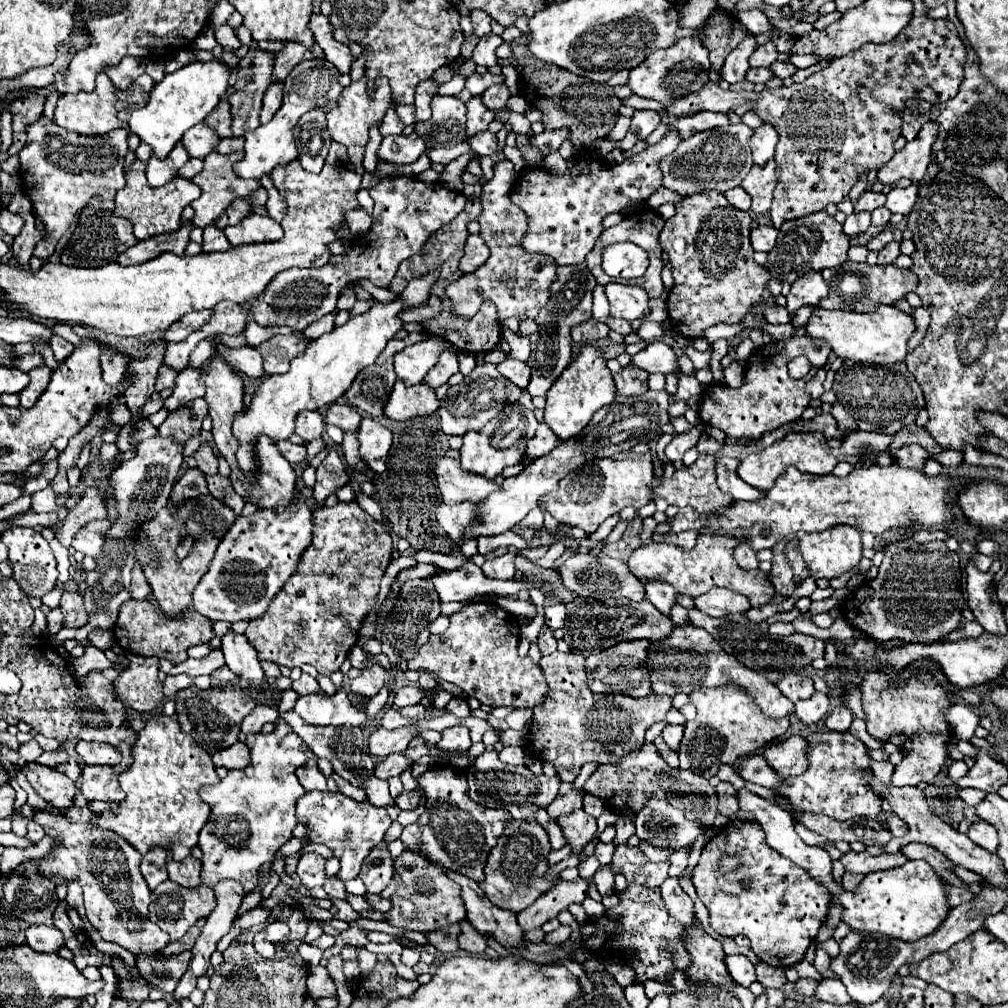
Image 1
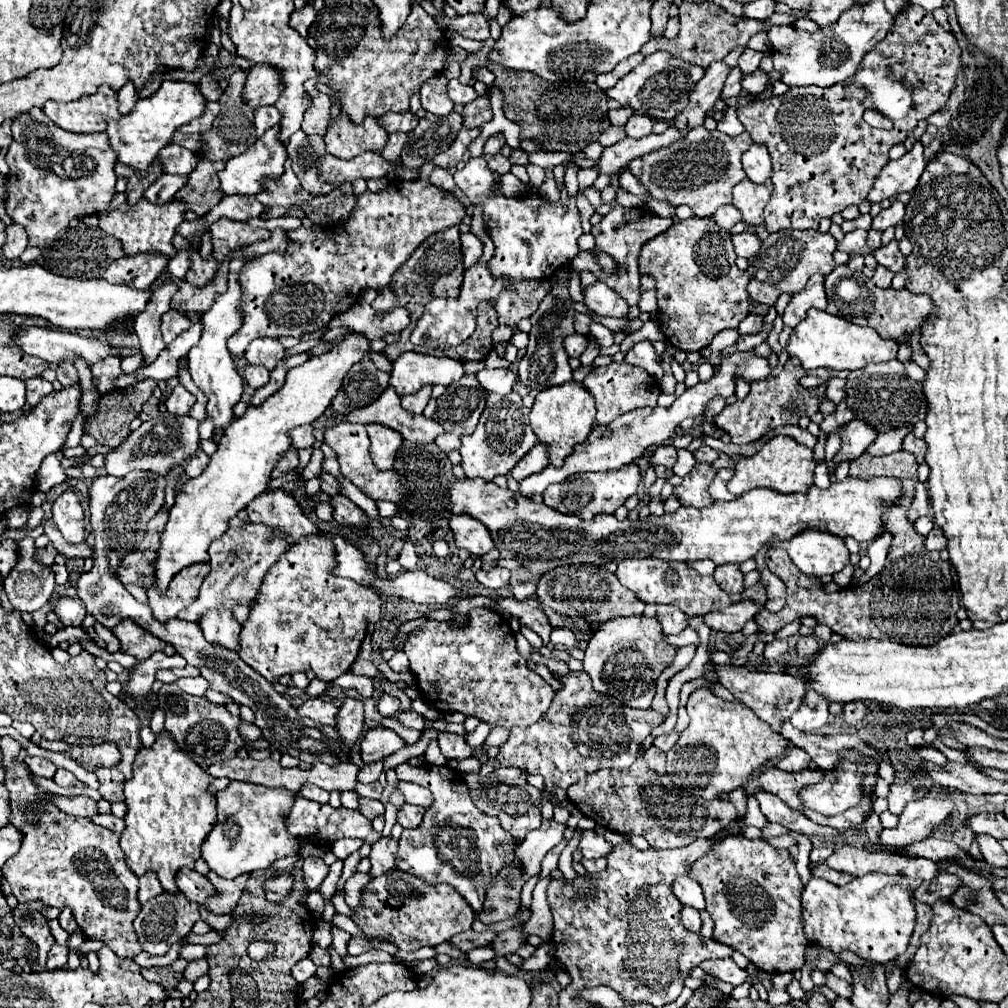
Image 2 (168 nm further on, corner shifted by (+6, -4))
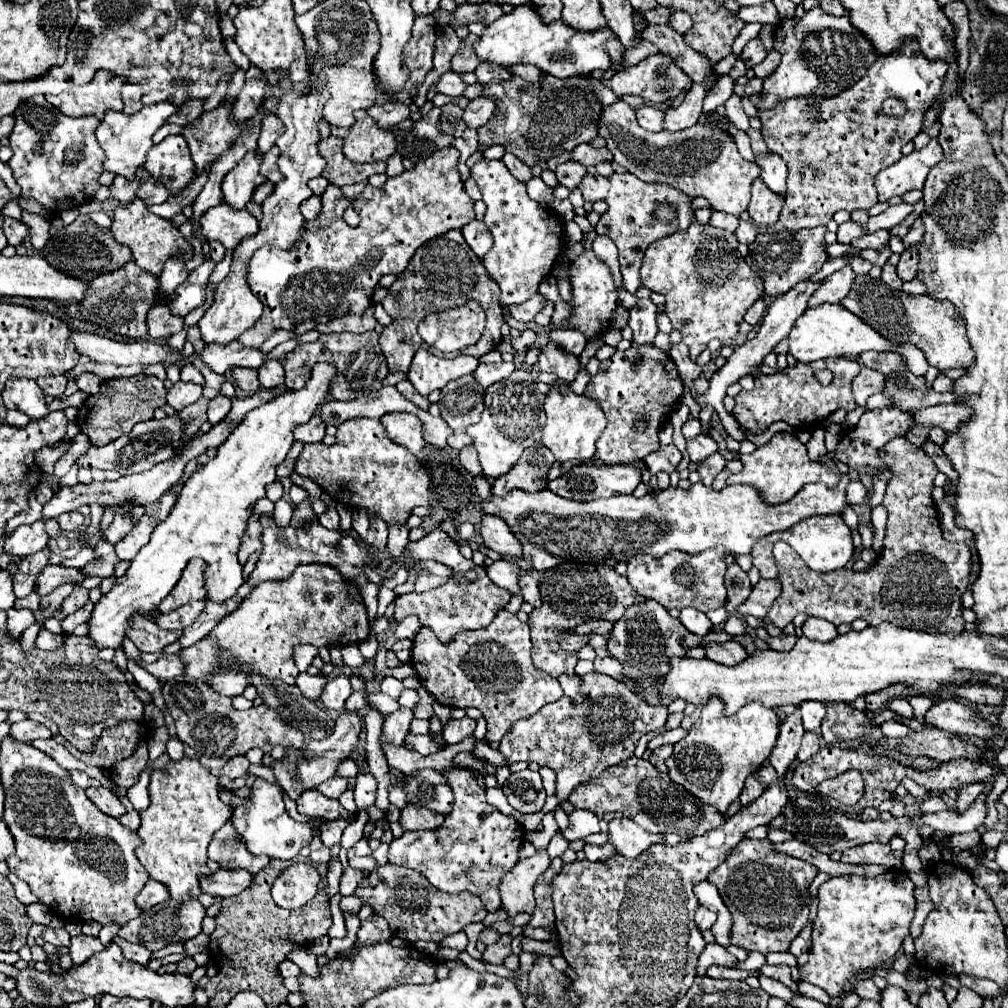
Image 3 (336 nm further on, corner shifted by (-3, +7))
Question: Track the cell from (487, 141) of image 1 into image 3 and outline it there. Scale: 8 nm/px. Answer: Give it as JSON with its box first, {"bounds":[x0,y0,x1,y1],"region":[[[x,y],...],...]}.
{"bounds":[502,154,532,184],"region":[[[504,154],[502,160],[504,160],[506,168],[510,170],[510,174],[512,174],[518,182],[526,184],[528,180],[532,180],[532,172],[530,172],[530,168],[528,168],[522,160],[518,160],[514,154]]]}

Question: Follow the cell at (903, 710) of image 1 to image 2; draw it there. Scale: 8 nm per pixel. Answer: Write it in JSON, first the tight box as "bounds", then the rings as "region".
{"bounds":[887,781,915,815],"region":[[[905,781],[903,785],[895,785],[895,783],[893,783],[891,789],[889,789],[889,797],[887,797],[887,801],[889,801],[889,811],[895,813],[895,815],[901,815],[903,807],[905,807],[911,799],[915,799],[915,787],[913,787],[909,781]]]}

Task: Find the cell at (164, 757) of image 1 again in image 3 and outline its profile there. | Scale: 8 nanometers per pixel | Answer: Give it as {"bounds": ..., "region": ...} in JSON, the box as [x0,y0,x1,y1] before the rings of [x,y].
{"bounds":[136,758,232,902],"region":[[[194,758],[168,762],[162,770],[152,772],[148,786],[150,806],[140,812],[142,824],[138,836],[142,846],[136,850],[136,856],[148,870],[150,878],[162,882],[178,902],[200,898],[200,878],[212,874],[206,866],[206,848],[212,834],[232,816],[232,806],[218,798],[218,790],[218,778]]]}

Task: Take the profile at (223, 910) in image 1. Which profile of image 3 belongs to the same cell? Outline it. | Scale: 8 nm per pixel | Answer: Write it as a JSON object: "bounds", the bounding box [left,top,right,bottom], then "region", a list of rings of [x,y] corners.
{"bounds":[208,822,270,872],"region":[[[226,822],[214,836],[208,846],[208,856],[216,860],[226,870],[240,870],[246,868],[250,872],[260,872],[270,858],[268,856],[250,856],[242,838],[234,832],[234,826]]]}

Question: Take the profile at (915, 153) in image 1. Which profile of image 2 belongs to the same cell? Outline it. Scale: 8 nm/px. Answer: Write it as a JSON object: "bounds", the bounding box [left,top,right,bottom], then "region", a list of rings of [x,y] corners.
{"bounds":[867,141,927,203],"region":[[[917,141],[909,153],[885,165],[885,169],[877,175],[867,199],[871,203],[881,203],[883,199],[891,199],[893,195],[903,191],[911,193],[917,187],[917,181],[925,171],[925,165],[927,163],[923,159],[923,145],[921,141]]]}

